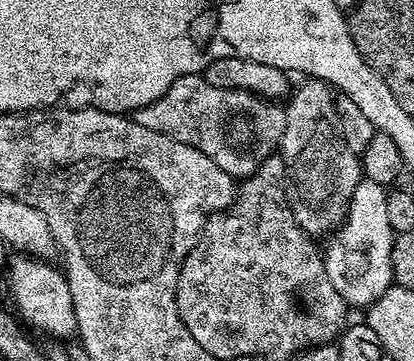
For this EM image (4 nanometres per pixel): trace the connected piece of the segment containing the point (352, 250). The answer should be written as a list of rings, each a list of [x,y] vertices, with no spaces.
[[[360,178],[357,189],[353,189],[347,215],[337,230],[326,240],[325,269],[333,289],[352,308],[366,309],[393,286],[393,245],[397,232],[389,225],[389,208],[385,205],[388,188],[377,185],[377,181]]]

